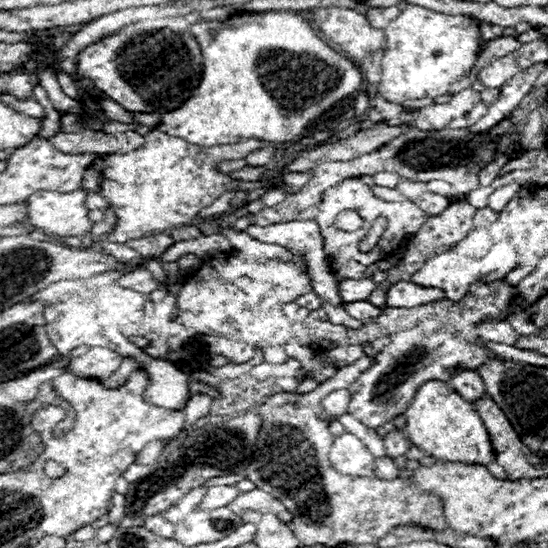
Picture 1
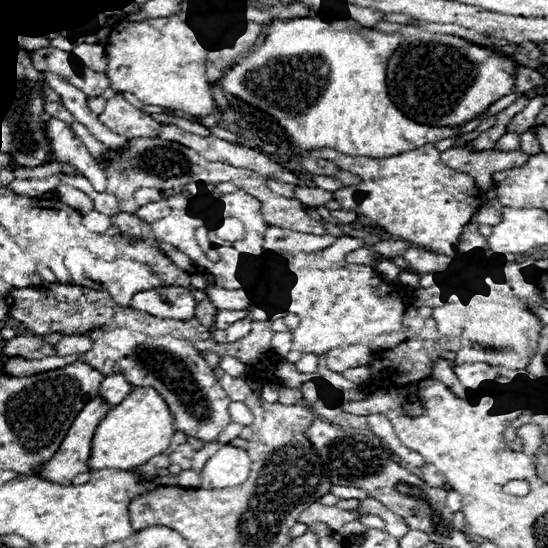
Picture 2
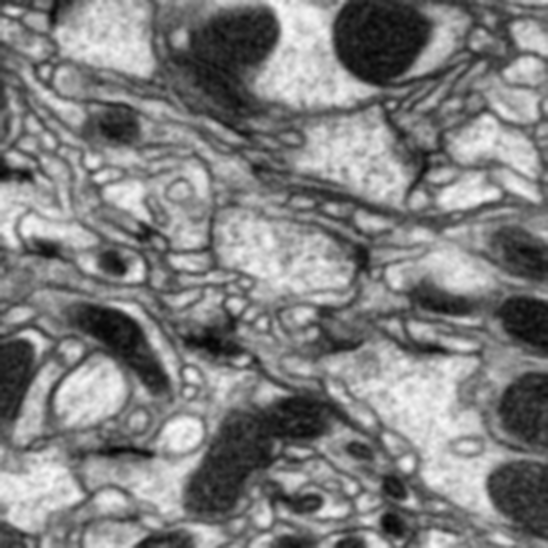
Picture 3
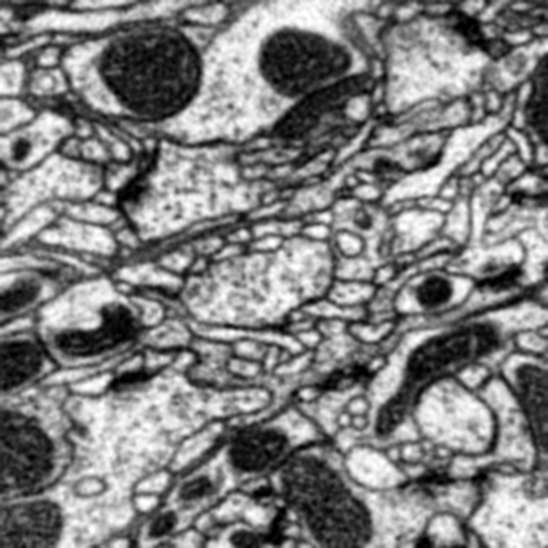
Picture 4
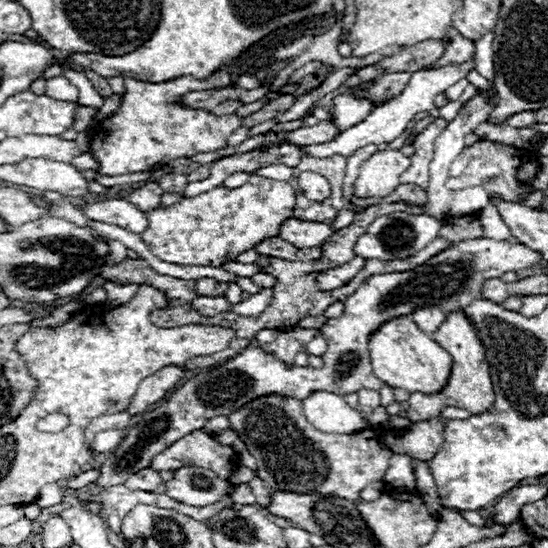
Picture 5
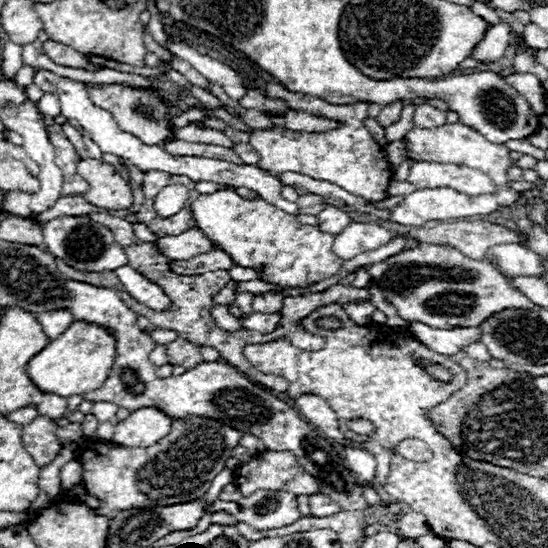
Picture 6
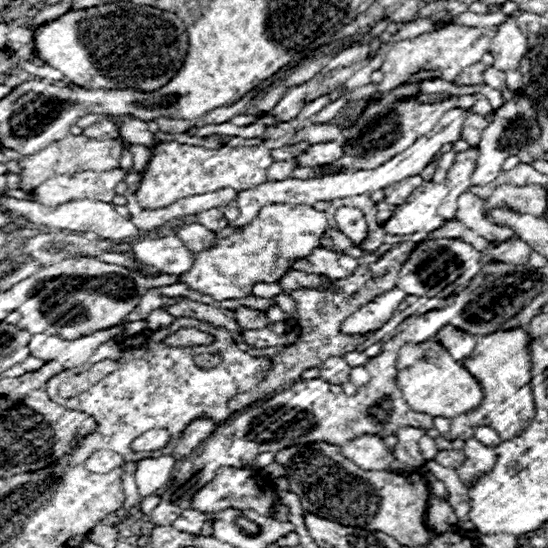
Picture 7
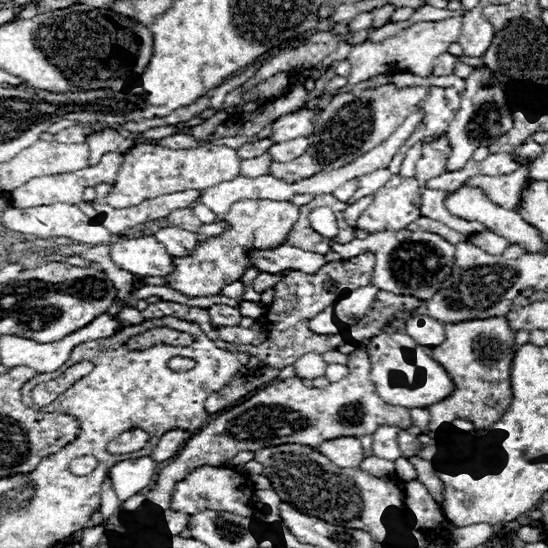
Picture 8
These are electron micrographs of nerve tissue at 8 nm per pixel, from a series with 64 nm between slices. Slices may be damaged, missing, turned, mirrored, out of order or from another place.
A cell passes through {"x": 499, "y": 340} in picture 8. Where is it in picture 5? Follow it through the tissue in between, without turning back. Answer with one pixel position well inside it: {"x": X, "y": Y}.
{"x": 470, "y": 386}

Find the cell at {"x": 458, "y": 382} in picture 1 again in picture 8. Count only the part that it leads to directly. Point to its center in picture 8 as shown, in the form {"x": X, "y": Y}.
{"x": 430, "y": 332}

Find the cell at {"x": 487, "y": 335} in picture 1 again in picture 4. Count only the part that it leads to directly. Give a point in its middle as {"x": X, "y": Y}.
{"x": 528, "y": 342}

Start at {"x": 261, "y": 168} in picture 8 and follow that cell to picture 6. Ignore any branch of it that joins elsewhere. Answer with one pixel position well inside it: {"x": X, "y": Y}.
{"x": 246, "y": 154}

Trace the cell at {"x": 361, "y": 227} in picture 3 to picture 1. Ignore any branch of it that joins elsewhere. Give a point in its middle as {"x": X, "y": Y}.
{"x": 152, "y": 247}

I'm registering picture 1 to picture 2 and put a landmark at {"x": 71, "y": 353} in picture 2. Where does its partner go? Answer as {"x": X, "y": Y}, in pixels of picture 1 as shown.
{"x": 508, "y": 346}

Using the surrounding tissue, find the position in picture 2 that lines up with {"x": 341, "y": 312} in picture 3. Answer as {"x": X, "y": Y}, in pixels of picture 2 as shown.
{"x": 389, "y": 351}

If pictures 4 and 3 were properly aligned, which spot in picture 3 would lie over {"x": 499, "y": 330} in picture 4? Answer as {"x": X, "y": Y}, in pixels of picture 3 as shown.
{"x": 46, "y": 304}

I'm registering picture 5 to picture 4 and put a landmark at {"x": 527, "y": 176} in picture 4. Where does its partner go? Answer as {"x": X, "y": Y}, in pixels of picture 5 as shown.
{"x": 490, "y": 121}

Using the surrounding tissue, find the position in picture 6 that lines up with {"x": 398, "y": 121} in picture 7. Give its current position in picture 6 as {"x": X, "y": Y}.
{"x": 127, "y": 98}

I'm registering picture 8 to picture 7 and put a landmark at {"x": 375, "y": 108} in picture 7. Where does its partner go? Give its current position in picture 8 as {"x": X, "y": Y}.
{"x": 342, "y": 105}

